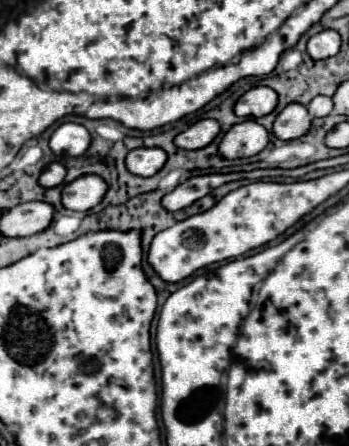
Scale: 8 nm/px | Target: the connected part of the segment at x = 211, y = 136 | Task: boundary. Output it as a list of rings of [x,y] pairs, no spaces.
[[[199,120],[197,124],[193,124],[175,138],[175,146],[183,150],[199,150],[211,144],[219,132],[221,126],[217,120]]]

